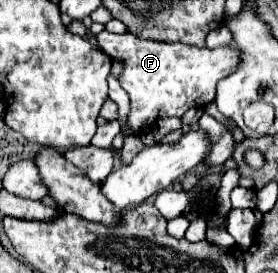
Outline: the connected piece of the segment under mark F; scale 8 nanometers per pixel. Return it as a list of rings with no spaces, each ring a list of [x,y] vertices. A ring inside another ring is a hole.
[[[102,31],[96,35],[98,47],[124,63],[124,71],[120,75],[120,85],[130,95],[130,115],[128,125],[132,129],[144,131],[162,117],[182,117],[190,107],[204,107],[214,101],[216,85],[220,79],[228,77],[236,71],[240,63],[240,49],[234,45],[214,47],[214,49],[198,49],[182,43],[156,43],[142,41],[132,33],[116,35]]]

